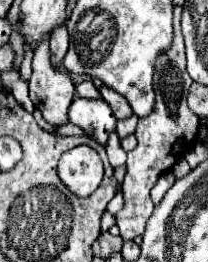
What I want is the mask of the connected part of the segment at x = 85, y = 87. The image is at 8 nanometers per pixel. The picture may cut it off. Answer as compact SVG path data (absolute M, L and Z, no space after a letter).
M91 80L77 84L77 86L75 86L75 90L77 90L77 94L79 94L79 96L85 96L85 98L99 98L99 96L101 96L101 94L97 92L97 88L93 86L93 82L91 82Z

